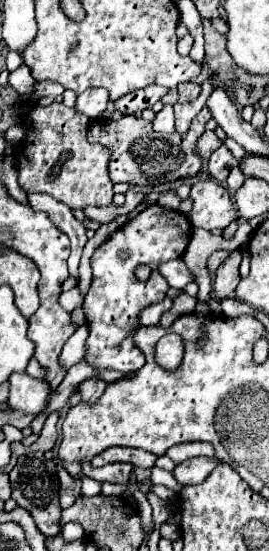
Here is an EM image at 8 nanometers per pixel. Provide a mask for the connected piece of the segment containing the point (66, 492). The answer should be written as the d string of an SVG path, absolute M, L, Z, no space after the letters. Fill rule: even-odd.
M60 469L58 477L60 477L60 505L66 509L70 507L70 503L74 503L74 499L78 499L82 481L74 479L66 469Z

